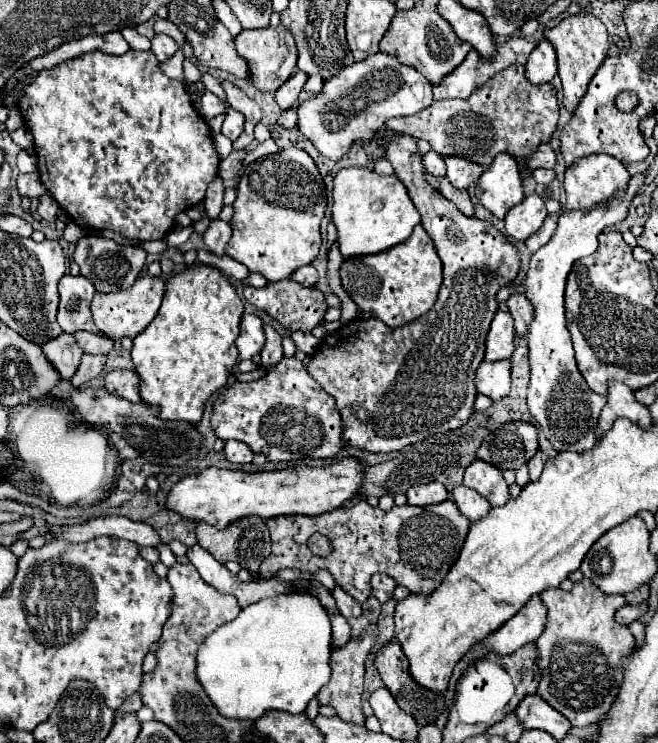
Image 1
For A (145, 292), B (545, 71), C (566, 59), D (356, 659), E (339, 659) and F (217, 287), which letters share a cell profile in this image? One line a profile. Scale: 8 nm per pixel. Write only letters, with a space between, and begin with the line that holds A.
A
B
C
D E
F

